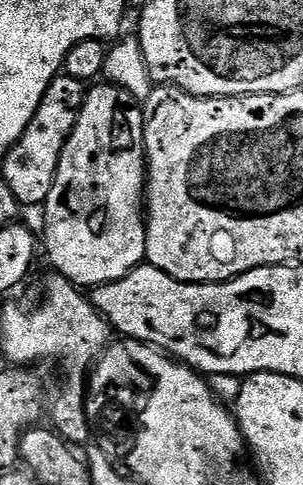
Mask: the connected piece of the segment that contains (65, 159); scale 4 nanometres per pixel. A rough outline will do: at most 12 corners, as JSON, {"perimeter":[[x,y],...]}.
{"perimeter":[[88,89],[45,199],[78,286],[145,260],[143,114]]}

